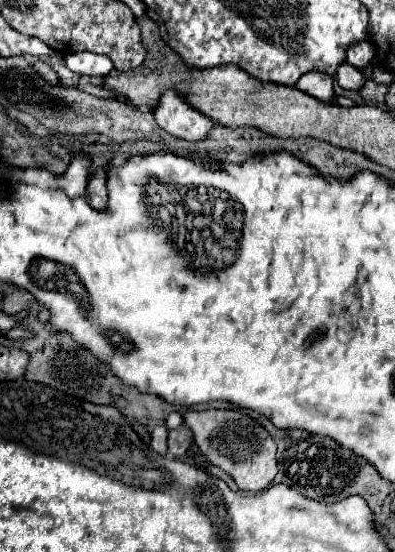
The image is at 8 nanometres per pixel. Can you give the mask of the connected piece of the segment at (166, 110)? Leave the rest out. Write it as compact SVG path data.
M167 92L167 96L161 98L159 108L153 110L153 116L161 130L191 142L205 140L213 128L213 120L199 116L199 112L185 104L181 96L175 96L175 92Z

